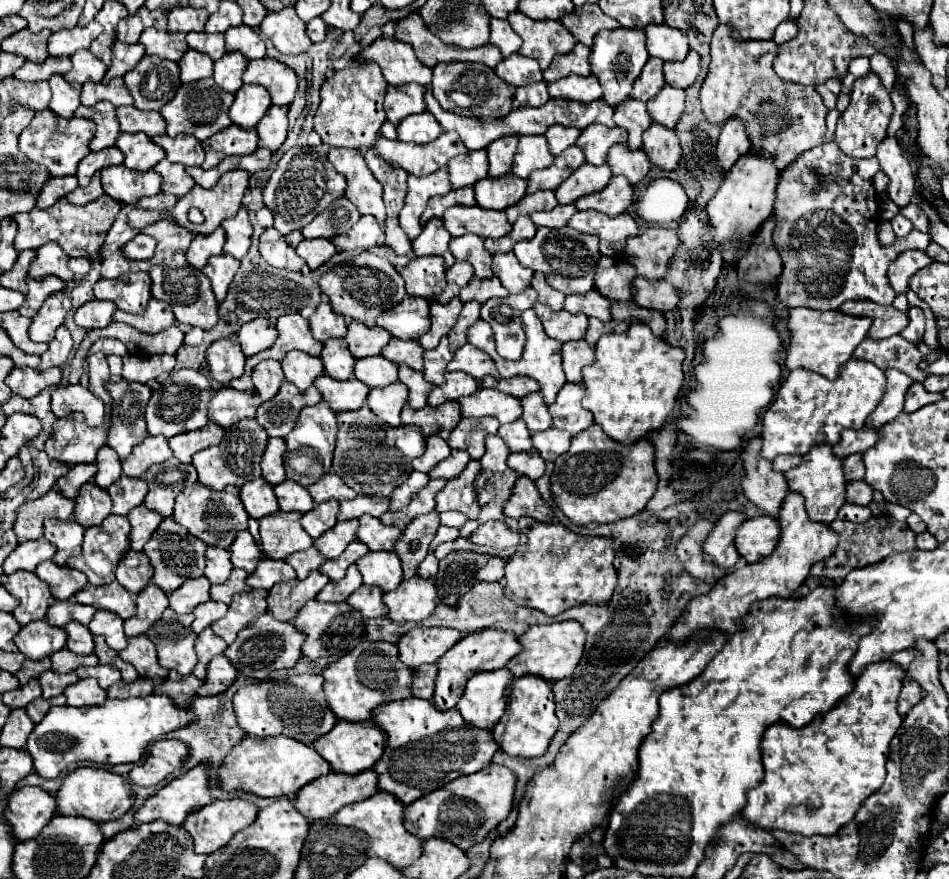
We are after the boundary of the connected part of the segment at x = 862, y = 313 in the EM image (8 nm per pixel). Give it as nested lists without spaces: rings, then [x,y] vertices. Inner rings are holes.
[[[845,301],[845,305],[841,305],[839,311],[849,313],[853,317],[873,319],[871,329],[867,333],[873,339],[885,339],[885,337],[899,335],[909,323],[909,317],[899,313],[895,307],[883,307],[873,301]]]

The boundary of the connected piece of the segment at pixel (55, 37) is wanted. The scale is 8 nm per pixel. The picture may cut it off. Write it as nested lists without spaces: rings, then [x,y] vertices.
[[[97,21],[89,23],[87,27],[75,27],[69,31],[55,31],[49,37],[49,55],[73,55],[79,49],[89,49],[91,41],[101,33],[101,25]]]

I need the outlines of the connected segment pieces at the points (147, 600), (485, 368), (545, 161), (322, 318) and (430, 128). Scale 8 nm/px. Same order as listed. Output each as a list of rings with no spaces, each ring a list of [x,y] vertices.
[[[149,583],[139,595],[137,595],[137,613],[125,621],[125,635],[141,635],[145,633],[163,613],[167,605],[167,593],[161,591],[155,583]]]
[[[463,345],[451,359],[451,363],[447,365],[447,371],[465,371],[469,375],[473,375],[477,381],[481,381],[485,375],[495,377],[497,369],[495,363],[489,359],[489,355],[485,355],[483,351],[479,351],[473,345]]]
[[[527,135],[527,137],[519,139],[511,173],[515,177],[527,179],[531,175],[531,171],[545,169],[551,163],[553,163],[553,155],[549,153],[545,135],[533,135],[533,137]]]
[[[319,303],[309,321],[311,321],[311,333],[317,341],[327,341],[331,337],[345,337],[347,333],[345,317],[333,313],[333,307],[329,303]]]
[[[425,111],[413,117],[405,117],[405,121],[401,121],[397,125],[397,139],[407,141],[407,143],[431,143],[441,135],[441,127],[437,123],[437,119]]]

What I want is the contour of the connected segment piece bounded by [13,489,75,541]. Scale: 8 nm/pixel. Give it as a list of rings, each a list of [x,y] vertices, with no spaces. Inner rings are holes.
[[[51,489],[43,497],[35,501],[27,501],[17,509],[17,519],[13,523],[13,531],[19,541],[39,539],[43,537],[43,521],[47,517],[55,519],[71,519],[75,501],[63,497],[59,491]]]

